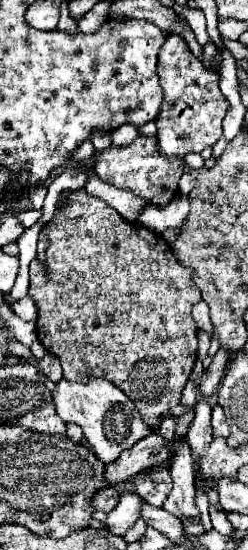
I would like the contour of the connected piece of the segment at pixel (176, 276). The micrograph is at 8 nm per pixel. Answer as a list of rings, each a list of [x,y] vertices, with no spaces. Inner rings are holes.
[[[65,189],[61,191],[61,207],[55,213],[55,217],[49,221],[49,247],[45,249],[45,263],[41,263],[39,259],[33,259],[29,265],[29,275],[31,275],[31,285],[29,285],[29,297],[35,301],[37,305],[37,335],[39,341],[43,343],[43,347],[57,355],[61,359],[63,365],[63,373],[67,377],[87,377],[87,375],[101,375],[107,381],[111,381],[113,385],[117,385],[125,395],[129,395],[129,399],[137,405],[137,411],[141,413],[143,421],[147,423],[147,427],[151,427],[153,433],[159,431],[159,423],[163,421],[163,413],[167,413],[169,409],[173,409],[179,401],[181,401],[181,391],[191,375],[191,369],[195,365],[197,359],[197,323],[191,315],[191,307],[195,303],[201,301],[199,289],[195,287],[195,277],[193,271],[183,267],[175,255],[171,245],[157,235],[155,231],[139,225],[139,223],[131,223],[125,217],[121,217],[113,207],[109,207],[101,197],[87,193],[85,189]]]

